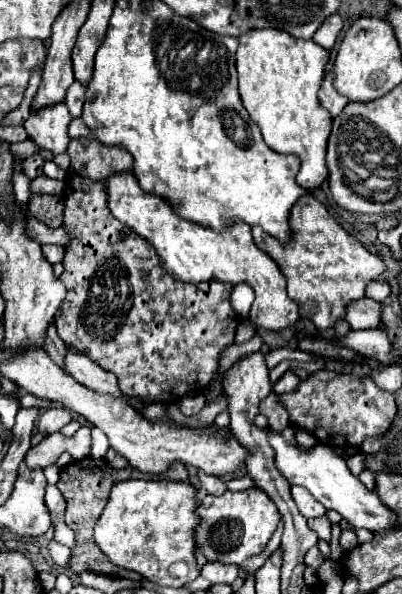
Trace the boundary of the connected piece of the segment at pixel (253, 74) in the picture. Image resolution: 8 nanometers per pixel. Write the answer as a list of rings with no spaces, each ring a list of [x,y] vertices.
[[[250,29],[238,41],[236,71],[244,109],[260,127],[270,149],[302,159],[300,173],[296,175],[298,185],[304,189],[320,187],[328,177],[324,155],[332,119],[318,105],[316,93],[324,79],[330,53],[312,39],[290,37],[280,29]]]

